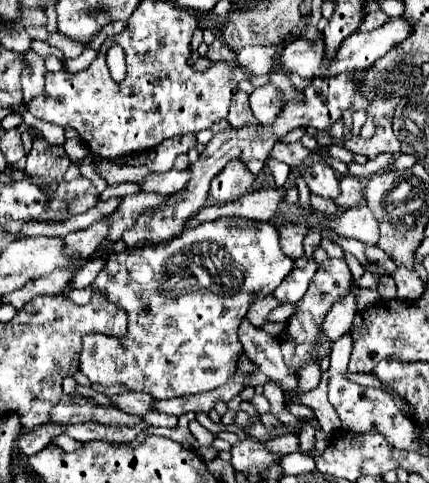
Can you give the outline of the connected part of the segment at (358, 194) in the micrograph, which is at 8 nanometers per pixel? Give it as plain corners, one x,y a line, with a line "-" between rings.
346,174
340,178
340,198
336,198
336,204
342,208
354,208
364,202
364,188
358,178

